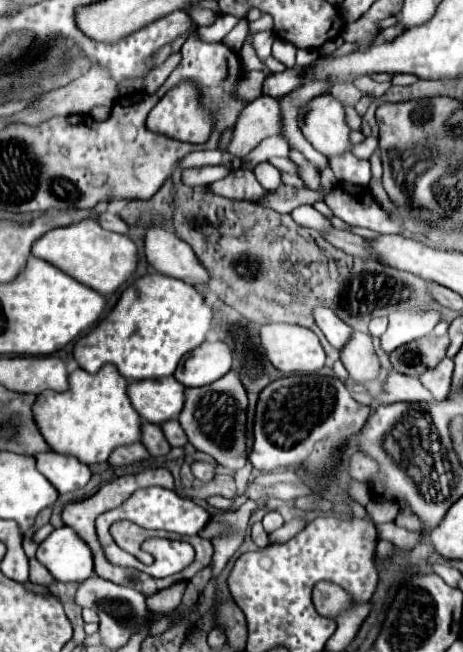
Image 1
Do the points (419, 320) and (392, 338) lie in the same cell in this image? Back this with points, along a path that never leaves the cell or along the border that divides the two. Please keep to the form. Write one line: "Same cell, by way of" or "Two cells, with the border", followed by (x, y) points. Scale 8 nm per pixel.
Same cell, by way of (405, 330)

